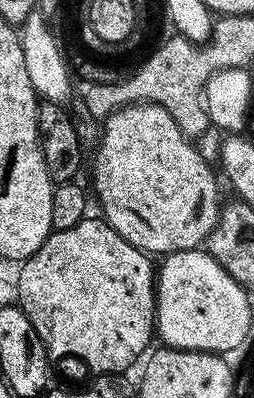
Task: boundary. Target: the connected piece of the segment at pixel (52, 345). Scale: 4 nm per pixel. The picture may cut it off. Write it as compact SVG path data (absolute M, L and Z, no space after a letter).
M84 219L68 230L51 231L40 250L22 261L16 303L40 334L47 357L62 360L71 356L94 372L122 372L142 351L145 353L156 336L156 264L150 260L147 253L116 234L105 219Z

